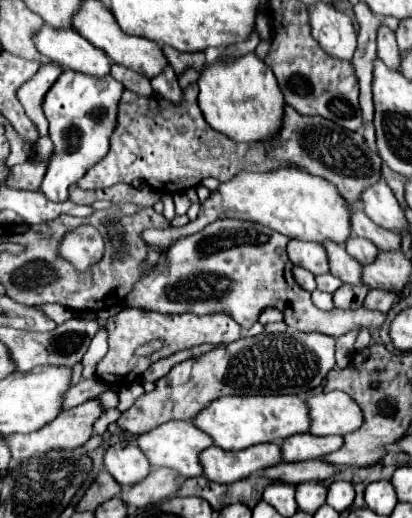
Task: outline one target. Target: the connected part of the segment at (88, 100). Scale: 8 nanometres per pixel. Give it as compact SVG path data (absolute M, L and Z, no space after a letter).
M64 69L58 81L46 93L42 101L42 111L50 123L54 153L48 161L46 177L40 191L50 201L68 199L68 187L84 177L84 173L108 153L110 135L116 129L116 115L122 91L124 87L110 75L104 79L96 79L76 73L72 69Z

